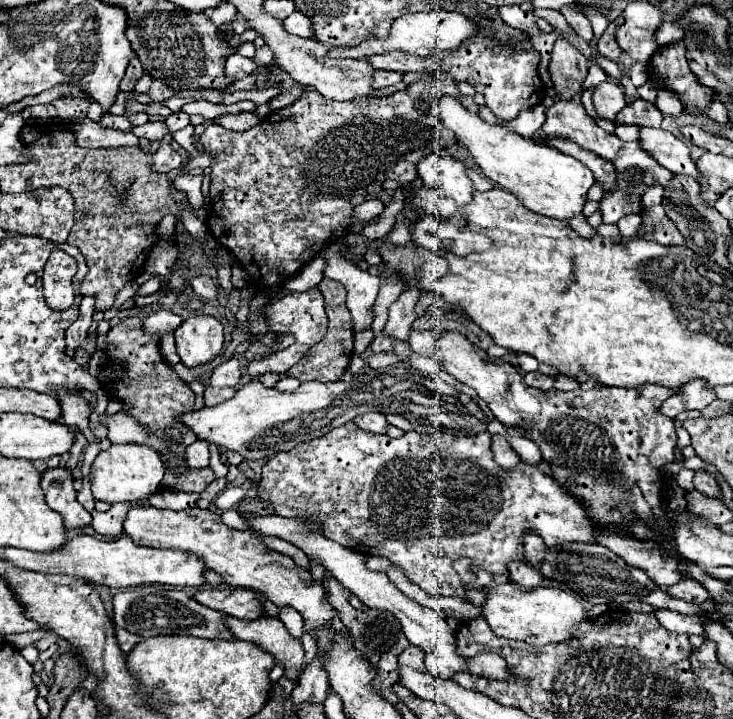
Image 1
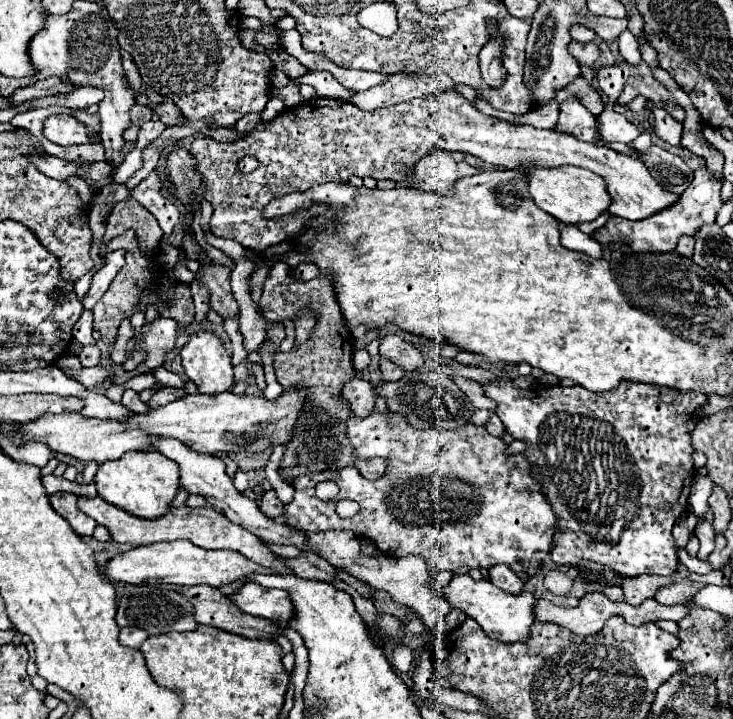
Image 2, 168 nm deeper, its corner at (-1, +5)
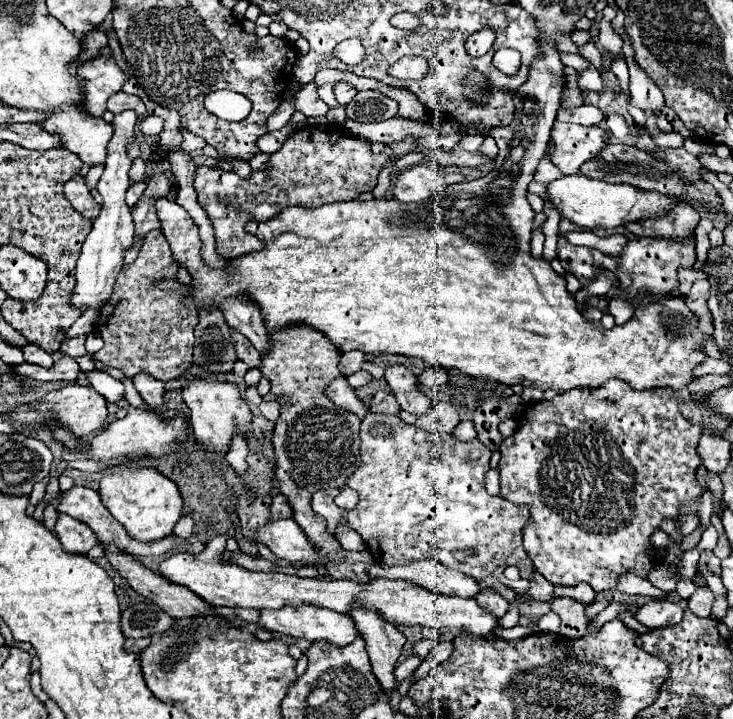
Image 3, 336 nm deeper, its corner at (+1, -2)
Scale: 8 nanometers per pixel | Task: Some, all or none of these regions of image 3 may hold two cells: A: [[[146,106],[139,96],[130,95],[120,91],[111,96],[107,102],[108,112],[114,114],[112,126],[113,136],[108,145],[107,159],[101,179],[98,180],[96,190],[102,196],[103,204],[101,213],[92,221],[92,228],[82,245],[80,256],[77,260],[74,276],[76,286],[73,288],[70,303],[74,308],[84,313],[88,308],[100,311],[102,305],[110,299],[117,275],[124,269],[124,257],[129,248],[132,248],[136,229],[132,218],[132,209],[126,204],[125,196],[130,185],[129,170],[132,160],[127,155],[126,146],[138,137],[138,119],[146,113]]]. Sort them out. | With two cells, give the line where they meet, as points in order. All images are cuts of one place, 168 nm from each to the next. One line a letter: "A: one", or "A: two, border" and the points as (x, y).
A: two, border (114, 115), (125, 109), (131, 109), (138, 118)

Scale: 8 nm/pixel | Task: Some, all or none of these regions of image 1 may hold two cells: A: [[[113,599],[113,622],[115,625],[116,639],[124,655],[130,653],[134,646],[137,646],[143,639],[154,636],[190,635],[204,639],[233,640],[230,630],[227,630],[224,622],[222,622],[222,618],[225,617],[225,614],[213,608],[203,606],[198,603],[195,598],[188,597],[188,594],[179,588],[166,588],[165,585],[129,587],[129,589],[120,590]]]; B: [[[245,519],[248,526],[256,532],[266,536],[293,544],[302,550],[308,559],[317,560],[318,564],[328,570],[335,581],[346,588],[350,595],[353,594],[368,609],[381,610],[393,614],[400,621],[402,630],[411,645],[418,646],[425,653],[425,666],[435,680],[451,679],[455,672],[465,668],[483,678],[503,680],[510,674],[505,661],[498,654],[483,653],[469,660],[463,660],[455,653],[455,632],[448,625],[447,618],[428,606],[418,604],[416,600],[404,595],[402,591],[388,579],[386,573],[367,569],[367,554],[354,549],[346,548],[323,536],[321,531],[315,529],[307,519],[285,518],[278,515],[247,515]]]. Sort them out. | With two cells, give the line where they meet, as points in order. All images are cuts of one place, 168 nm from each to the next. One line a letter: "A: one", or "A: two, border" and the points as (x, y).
A: two, border (115, 627), (127, 629), (143, 638)
B: one

